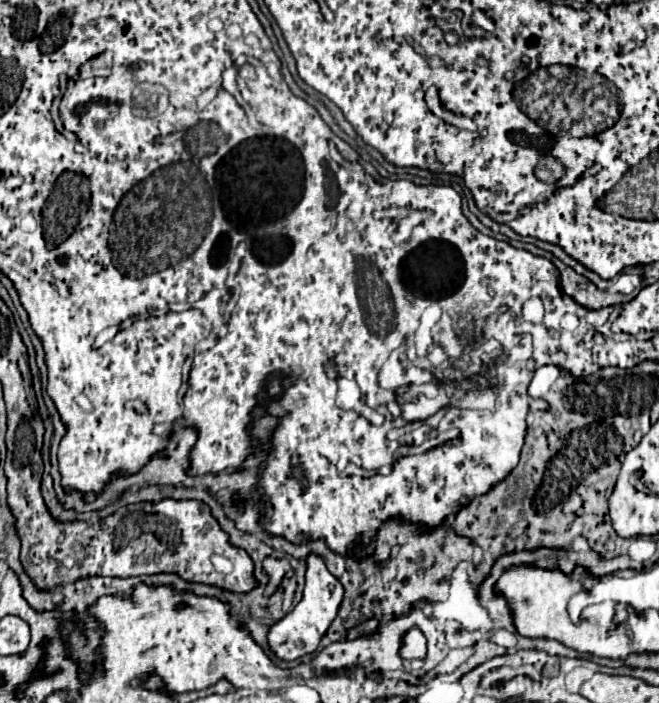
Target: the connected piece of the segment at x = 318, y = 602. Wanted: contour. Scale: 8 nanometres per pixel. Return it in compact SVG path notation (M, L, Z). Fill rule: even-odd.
M308 554L304 558L304 564L306 564L306 586L304 586L302 600L296 604L296 608L290 614L286 614L280 622L276 622L268 634L270 648L282 660L296 660L300 656L312 654L318 648L328 626L336 618L338 606L340 606L342 596L344 596L342 584L338 584L338 580L326 570L326 564L320 556Z

